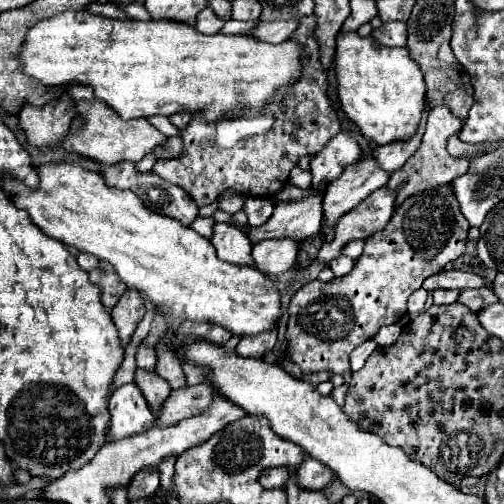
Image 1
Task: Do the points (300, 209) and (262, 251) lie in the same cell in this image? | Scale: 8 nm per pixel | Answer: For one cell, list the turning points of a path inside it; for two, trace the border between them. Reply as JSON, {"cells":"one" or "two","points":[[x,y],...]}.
{"cells":"two","points":[[252,245],[257,244],[257,242],[262,242],[263,240],[281,238],[295,240],[295,242],[298,242],[301,245]]}

